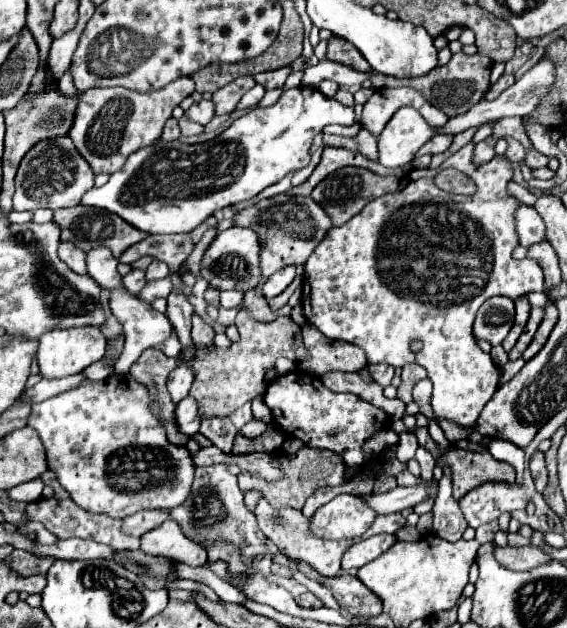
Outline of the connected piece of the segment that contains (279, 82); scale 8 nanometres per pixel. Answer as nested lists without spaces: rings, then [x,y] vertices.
[[[283,67],[283,69],[275,69],[275,71],[265,71],[265,73],[259,73],[255,75],[255,81],[259,85],[263,85],[265,89],[277,89],[277,87],[283,87],[285,79],[289,77],[291,73],[291,67]]]

